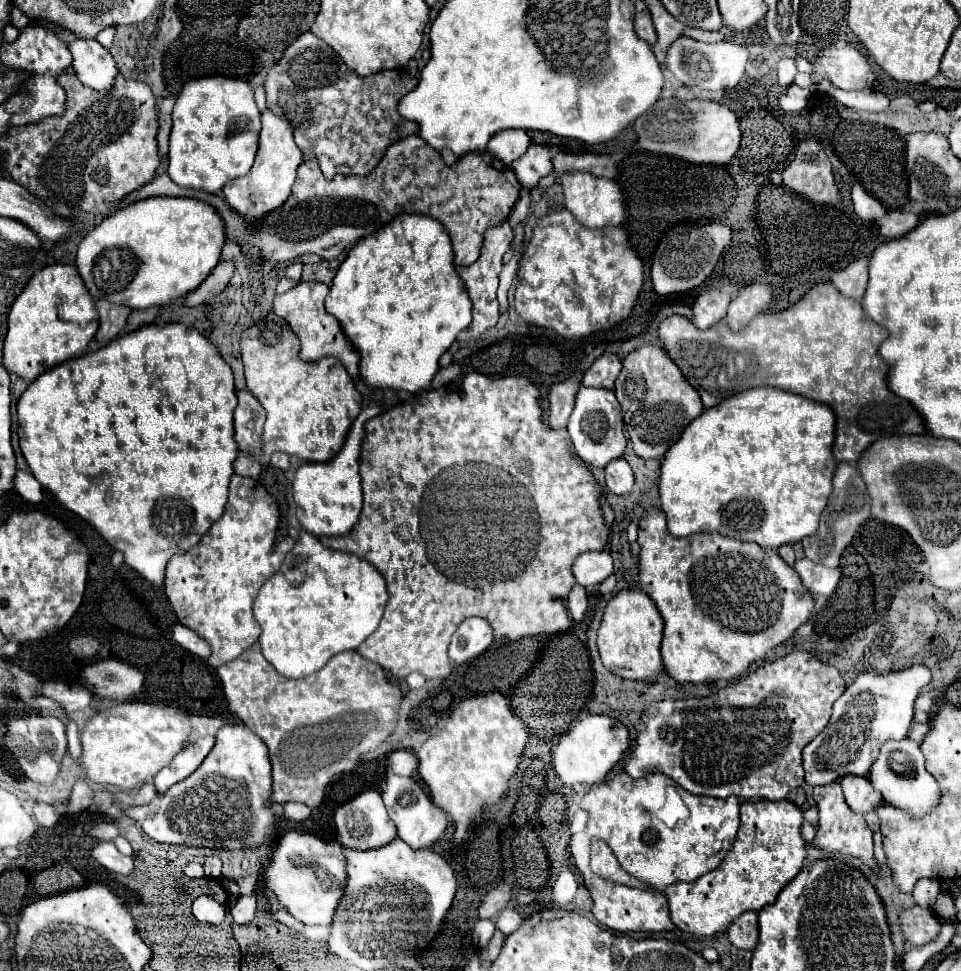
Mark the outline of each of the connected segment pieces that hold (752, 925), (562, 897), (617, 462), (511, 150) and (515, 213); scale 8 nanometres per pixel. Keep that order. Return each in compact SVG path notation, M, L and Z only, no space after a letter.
M744 913L728 927L728 939L738 949L754 949L758 943L758 913Z
M570 871L560 873L560 877L558 877L556 885L554 885L554 899L556 899L556 903L568 905L574 899L576 889L578 889L578 885L576 885L574 875Z
M614 459L606 465L606 485L614 495L628 495L634 485L634 471L626 459Z
M500 131L496 133L496 137L492 137L488 141L486 151L492 153L496 159L500 159L502 163L510 165L516 157L520 157L530 145L530 139L524 131Z
M521 190L520 198L515 203L514 208L508 218L508 223L512 229L520 222L523 222L529 213L529 206L531 203L531 194L529 190Z

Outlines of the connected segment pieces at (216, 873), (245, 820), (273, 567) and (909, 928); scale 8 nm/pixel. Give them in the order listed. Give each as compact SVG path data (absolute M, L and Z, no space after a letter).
M208 855L206 861L204 861L204 869L206 869L208 877L218 879L222 875L222 861L216 855Z
M228 723L220 727L214 749L190 777L172 785L166 793L156 795L148 805L130 807L124 809L124 813L140 823L148 837L160 843L202 845L212 849L262 845L276 829L276 819L270 811L270 771L264 741L244 723Z
M232 475L230 495L228 495L228 503L226 503L222 517L212 523L210 531L204 533L204 537L198 541L198 545L188 549L188 553L174 555L166 565L164 593L172 605L172 611L176 613L176 617L182 625L196 631L200 637L204 637L210 643L212 655L210 655L208 663L212 667L220 667L220 665L236 659L240 653L244 653L244 649L254 645L260 637L260 625L254 619L252 603L254 603L262 583L280 569L286 553L294 545L294 543L274 543L278 521L280 521L278 505L270 497L270 493L264 489L264 485L260 485L256 479Z
M912 907L902 911L900 915L900 927L904 933L904 943L910 943L912 947L920 943L928 943L934 939L940 931L940 921L930 909Z

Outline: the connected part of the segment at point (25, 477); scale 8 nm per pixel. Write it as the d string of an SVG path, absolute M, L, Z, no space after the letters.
M18 471L18 475L16 475L16 491L24 499L28 499L32 503L40 503L42 497L44 497L44 487L28 471Z

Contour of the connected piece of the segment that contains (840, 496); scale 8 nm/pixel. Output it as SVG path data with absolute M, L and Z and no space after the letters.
M840 461L834 473L834 491L830 495L830 501L822 513L820 519L820 527L818 533L812 537L804 537L802 539L802 547L808 559L812 559L814 563L822 563L828 567L838 567L840 563L840 555L846 549L846 545L852 541L854 533L858 531L858 527L870 517L870 497L866 491L866 485L860 477L860 471L854 463L848 461Z

